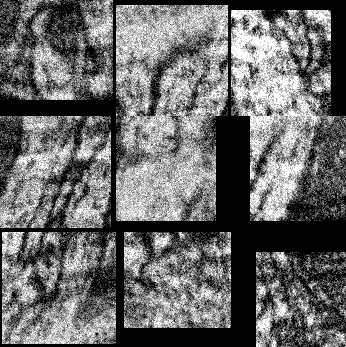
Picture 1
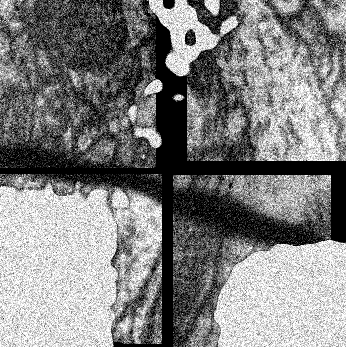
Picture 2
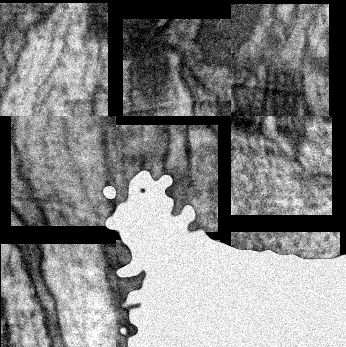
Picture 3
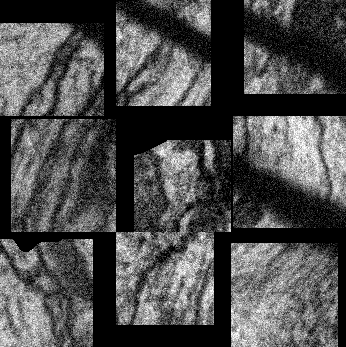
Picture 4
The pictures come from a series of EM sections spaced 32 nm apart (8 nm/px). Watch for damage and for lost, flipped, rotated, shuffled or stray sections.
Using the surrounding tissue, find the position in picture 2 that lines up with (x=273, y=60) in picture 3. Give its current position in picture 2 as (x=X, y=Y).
(x=27, y=86)

